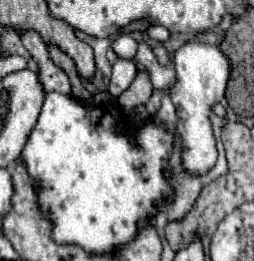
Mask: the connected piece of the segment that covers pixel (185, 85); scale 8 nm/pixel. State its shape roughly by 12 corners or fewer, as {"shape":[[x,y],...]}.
{"shape":[[188,41],[174,51],[170,95],[182,163],[216,163],[208,119],[224,97],[230,65],[218,45]]}

